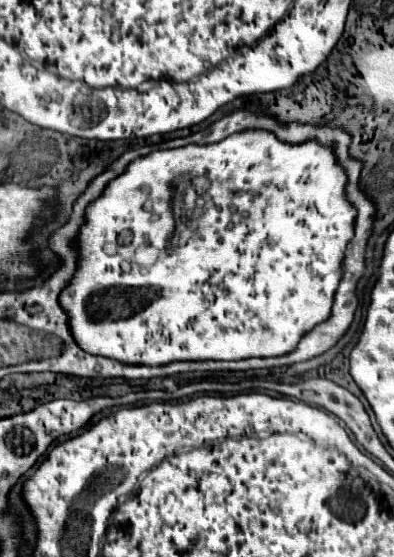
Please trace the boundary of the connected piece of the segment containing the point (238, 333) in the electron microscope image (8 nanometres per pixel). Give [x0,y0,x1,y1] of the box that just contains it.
[60,129,356,365]

